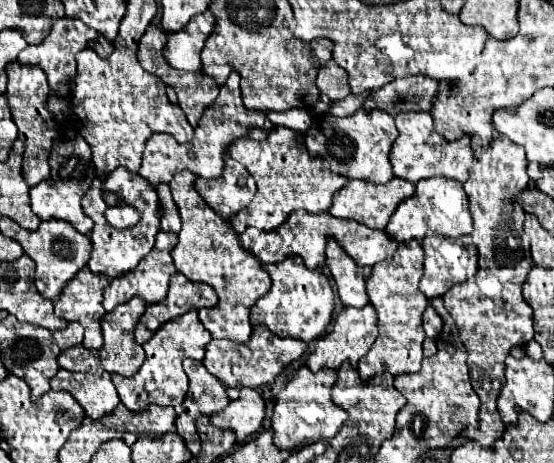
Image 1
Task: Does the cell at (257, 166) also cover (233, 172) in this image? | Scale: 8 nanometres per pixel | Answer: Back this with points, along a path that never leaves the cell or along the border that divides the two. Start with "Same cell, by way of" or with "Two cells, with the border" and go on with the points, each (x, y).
Two cells, with the border (229, 146), (232, 158), (240, 162), (248, 173), (254, 177), (258, 188), (256, 195), (252, 198), (252, 202), (246, 208), (234, 214), (230, 223)

